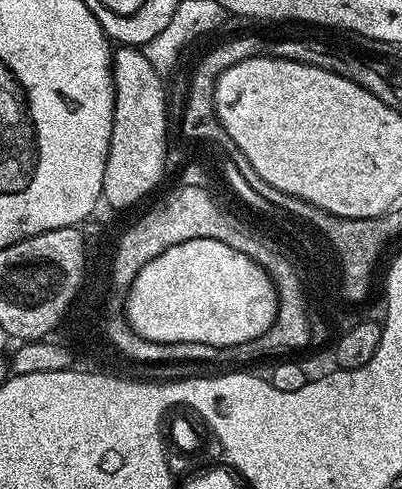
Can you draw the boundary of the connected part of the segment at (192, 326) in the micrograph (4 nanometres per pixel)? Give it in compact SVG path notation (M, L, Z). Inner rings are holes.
M193 238L170 246L142 266L126 295L126 317L133 333L150 342L205 344L208 350L248 343L266 334L275 322L276 311L276 287L264 268L214 238Z

